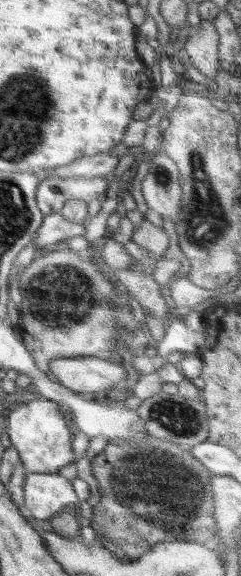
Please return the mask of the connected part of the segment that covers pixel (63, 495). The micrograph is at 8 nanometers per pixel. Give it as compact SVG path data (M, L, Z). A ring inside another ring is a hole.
M28 473L23 491L25 505L35 519L49 520L71 503L77 505L79 502L71 481L58 473Z

